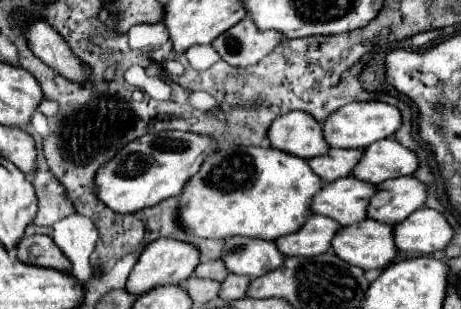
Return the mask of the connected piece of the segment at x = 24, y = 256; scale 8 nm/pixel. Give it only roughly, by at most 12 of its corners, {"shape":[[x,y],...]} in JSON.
{"shape":[[29,236],[17,246],[25,264],[71,272],[67,256],[49,236]]}

